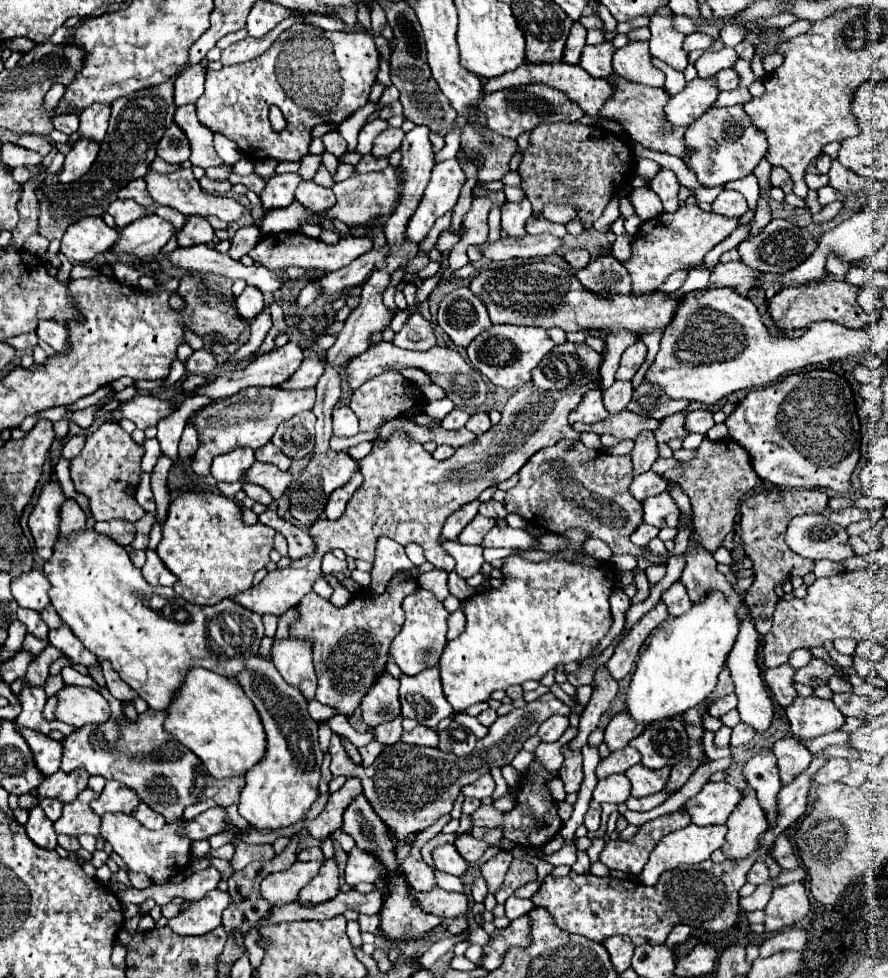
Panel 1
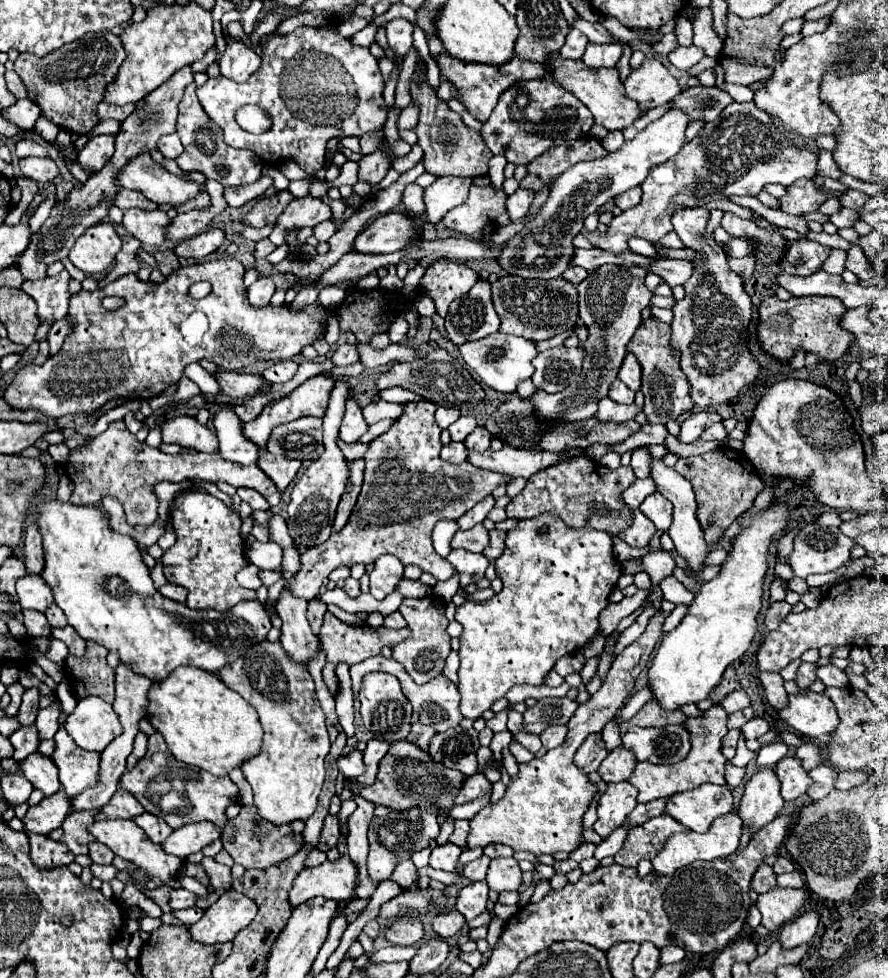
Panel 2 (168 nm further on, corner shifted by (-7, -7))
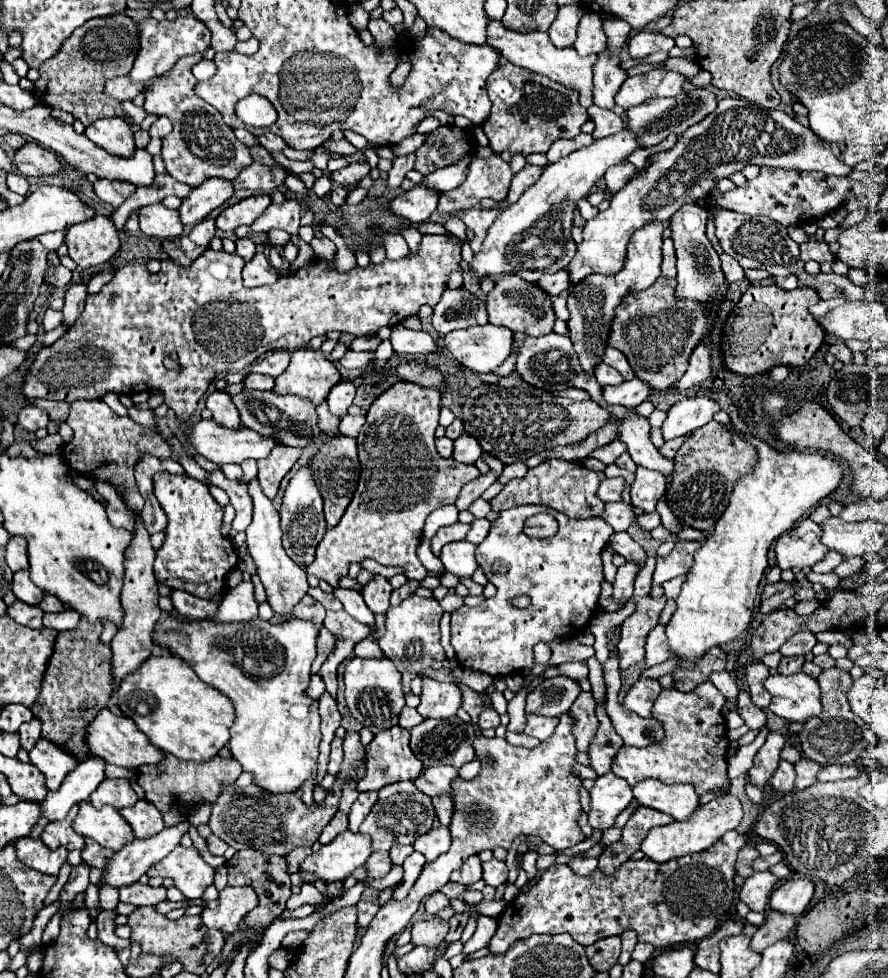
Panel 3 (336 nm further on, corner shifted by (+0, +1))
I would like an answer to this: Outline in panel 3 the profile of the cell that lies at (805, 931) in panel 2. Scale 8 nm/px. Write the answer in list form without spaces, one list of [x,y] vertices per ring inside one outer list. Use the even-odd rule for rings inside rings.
[[[808,877],[786,879],[774,889],[770,897],[770,909],[794,917],[804,915],[806,907],[812,901],[812,893],[814,893],[814,885]]]

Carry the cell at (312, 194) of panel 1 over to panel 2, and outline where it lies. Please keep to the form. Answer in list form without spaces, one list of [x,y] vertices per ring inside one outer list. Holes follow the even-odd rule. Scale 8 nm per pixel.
[[[303,197],[303,199],[293,199],[281,217],[275,221],[275,229],[269,235],[269,239],[279,247],[285,245],[285,237],[289,231],[299,231],[303,227],[315,227],[331,217],[331,207],[325,205],[321,199],[315,197]]]

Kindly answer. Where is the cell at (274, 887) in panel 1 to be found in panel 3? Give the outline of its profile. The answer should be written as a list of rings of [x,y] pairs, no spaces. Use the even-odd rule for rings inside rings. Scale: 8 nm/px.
[[[344,831],[332,843],[306,857],[306,861],[300,865],[300,871],[312,873],[326,883],[344,881],[356,867],[362,867],[366,863],[370,853],[370,837]]]

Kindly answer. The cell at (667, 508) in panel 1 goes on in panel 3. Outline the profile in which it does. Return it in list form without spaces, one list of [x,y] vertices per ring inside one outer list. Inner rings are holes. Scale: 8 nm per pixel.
[[[636,469],[636,479],[630,487],[632,495],[632,505],[640,507],[644,513],[654,513],[656,511],[656,501],[662,497],[666,491],[664,487],[664,477],[662,473],[654,473],[650,469]]]

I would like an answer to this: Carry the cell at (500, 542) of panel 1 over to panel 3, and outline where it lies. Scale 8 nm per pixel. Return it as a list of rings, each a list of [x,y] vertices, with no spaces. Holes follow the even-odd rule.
[[[474,519],[472,529],[470,529],[470,533],[466,535],[466,541],[474,543],[474,545],[480,545],[480,541],[486,539],[488,531],[490,531],[490,521],[488,521],[488,519]]]

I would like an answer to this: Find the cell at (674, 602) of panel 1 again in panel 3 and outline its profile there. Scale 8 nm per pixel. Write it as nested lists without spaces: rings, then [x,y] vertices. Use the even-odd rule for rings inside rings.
[[[656,625],[650,633],[648,633],[648,641],[646,641],[646,665],[658,665],[662,661],[666,661],[670,657],[670,653],[666,653],[666,635],[664,635],[664,625]]]

